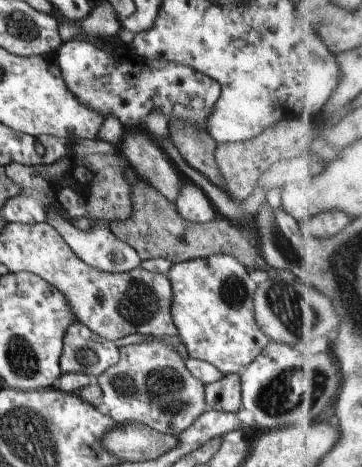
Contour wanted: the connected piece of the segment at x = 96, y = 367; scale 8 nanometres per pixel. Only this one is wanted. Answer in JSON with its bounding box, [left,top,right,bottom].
[60,321,120,378]

